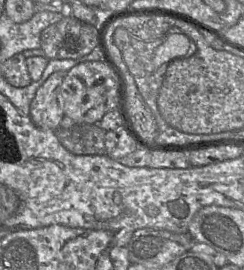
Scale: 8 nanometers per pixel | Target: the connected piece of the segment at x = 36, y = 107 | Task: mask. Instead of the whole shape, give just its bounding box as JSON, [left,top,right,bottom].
[30,72,65,131]

